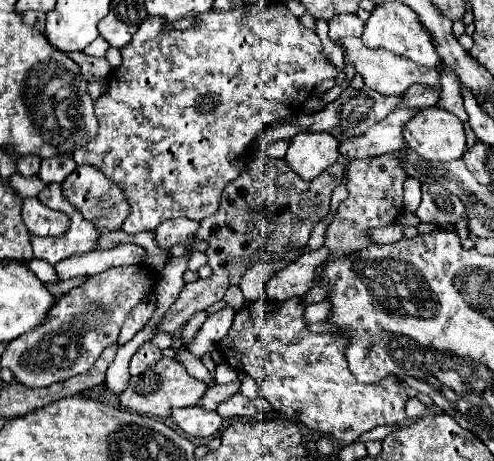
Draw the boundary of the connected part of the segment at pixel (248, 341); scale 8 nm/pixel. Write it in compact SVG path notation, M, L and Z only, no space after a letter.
M297 297L287 299L283 303L267 303L267 301L253 303L235 315L229 335L223 341L219 341L217 349L223 353L223 357L233 369L237 369L239 373L245 371L257 381L259 395L265 397L277 413L295 419L309 429L329 433L341 445L349 445L357 441L359 435L375 427L401 425L405 421L405 401L407 401L407 393L402 383L399 383L395 376L394 379L385 379L375 385L359 383L353 377L353 373L349 373L347 369L347 361L341 351L345 347L343 336L331 333L313 335L305 329L301 317L303 317L303 305L299 303Z

